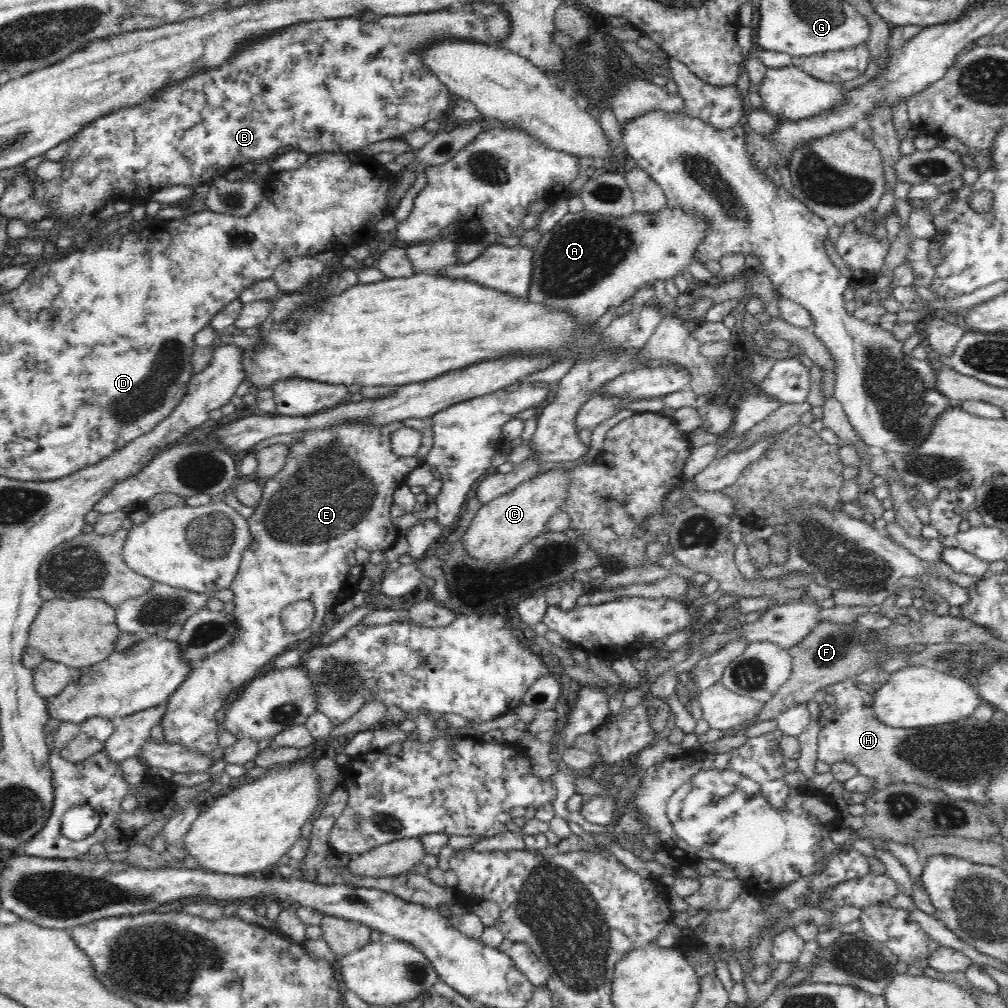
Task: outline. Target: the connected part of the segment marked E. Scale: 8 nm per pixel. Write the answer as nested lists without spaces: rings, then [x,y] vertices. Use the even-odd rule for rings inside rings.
[[[430,417],[428,419],[407,419],[390,425],[385,425],[384,427],[345,423],[340,426],[337,425],[323,429],[322,431],[307,431],[297,434],[297,436],[300,439],[296,444],[289,446],[289,452],[291,452],[291,454],[289,455],[289,458],[287,459],[287,462],[282,470],[280,470],[278,474],[274,474],[272,478],[262,482],[262,498],[260,498],[260,502],[254,510],[254,515],[248,519],[250,533],[253,537],[252,542],[250,542],[250,546],[246,548],[246,552],[244,552],[244,556],[242,556],[240,570],[238,570],[238,574],[236,574],[234,582],[230,584],[230,589],[234,591],[235,608],[233,609],[233,613],[234,621],[236,621],[236,636],[234,636],[234,638],[228,642],[228,646],[224,646],[224,648],[218,650],[216,654],[208,656],[208,658],[205,658],[200,665],[192,668],[190,675],[186,676],[186,680],[180,684],[180,686],[176,689],[176,692],[173,692],[172,696],[167,700],[167,708],[161,720],[160,725],[163,730],[165,742],[170,744],[178,744],[178,742],[180,742],[182,746],[187,746],[187,748],[190,750],[197,750],[200,754],[203,754],[203,756],[211,756],[214,749],[218,748],[218,731],[220,731],[220,729],[218,728],[218,724],[216,724],[214,719],[216,712],[218,712],[220,708],[225,708],[227,702],[233,698],[234,693],[244,686],[244,684],[260,677],[262,675],[262,670],[266,668],[270,662],[274,662],[277,656],[286,652],[285,649],[287,646],[292,645],[294,642],[296,642],[296,640],[304,640],[304,638],[312,636],[312,634],[324,624],[322,621],[324,615],[327,612],[334,611],[334,608],[340,604],[343,599],[351,597],[357,590],[358,584],[362,579],[363,565],[358,565],[358,562],[354,557],[354,552],[356,552],[358,548],[367,550],[370,553],[374,550],[382,550],[384,548],[388,550],[394,546],[396,542],[398,542],[399,538],[401,538],[403,533],[396,526],[394,526],[394,518],[391,516],[390,512],[390,506],[392,506],[394,502],[394,500],[392,500],[392,495],[394,494],[396,488],[400,488],[400,486],[406,483],[406,478],[410,473],[412,473],[412,470],[426,464],[425,460],[428,456],[428,452],[430,452],[432,449],[434,441],[433,423]],[[405,427],[418,430],[418,432],[422,433],[422,446],[420,446],[420,450],[418,450],[418,454],[416,454],[416,456],[397,457],[397,455],[392,451],[392,434]],[[298,600],[309,600],[312,602],[315,608],[315,617],[312,624],[308,628],[305,628],[298,634],[294,634],[286,630],[286,627],[280,620],[280,614],[283,608],[286,608],[286,606]]]

